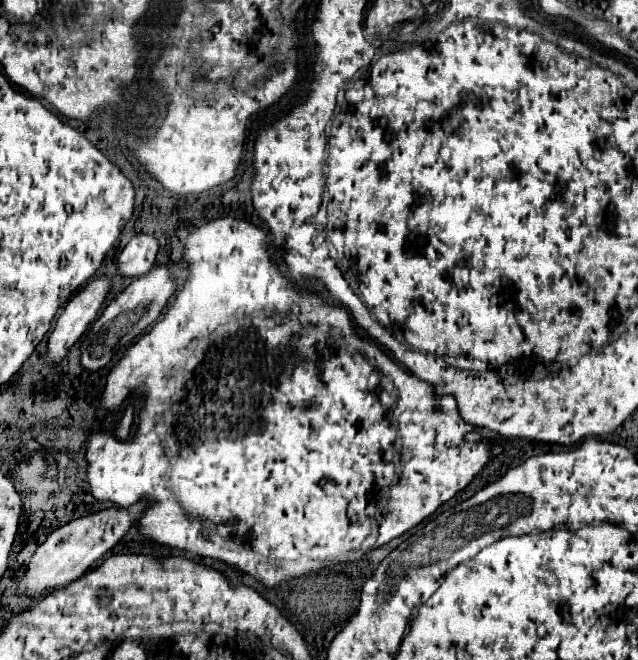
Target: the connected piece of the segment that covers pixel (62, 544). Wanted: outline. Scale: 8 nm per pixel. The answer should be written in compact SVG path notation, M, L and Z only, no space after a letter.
M133 504L131 508L111 506L101 512L75 518L67 522L65 526L57 528L33 554L29 562L29 570L21 582L21 590L37 598L45 590L61 588L69 584L71 580L77 580L79 576L83 576L95 560L99 560L105 552L109 552L131 530L131 526L135 526L135 520L139 518L139 512L143 512L143 508L147 508L147 504Z

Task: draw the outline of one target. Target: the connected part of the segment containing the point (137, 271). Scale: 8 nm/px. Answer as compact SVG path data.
M137 234L119 254L119 270L123 276L141 276L153 268L159 242L151 234Z

